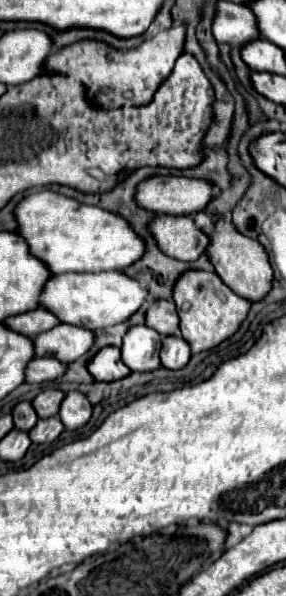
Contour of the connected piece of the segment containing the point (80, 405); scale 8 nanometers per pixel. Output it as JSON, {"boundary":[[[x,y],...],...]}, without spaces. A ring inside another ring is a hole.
{"boundary":[[[68,392],[64,402],[62,402],[58,416],[60,416],[62,424],[66,426],[66,430],[78,430],[80,426],[84,426],[90,420],[92,406],[84,394]]]}

